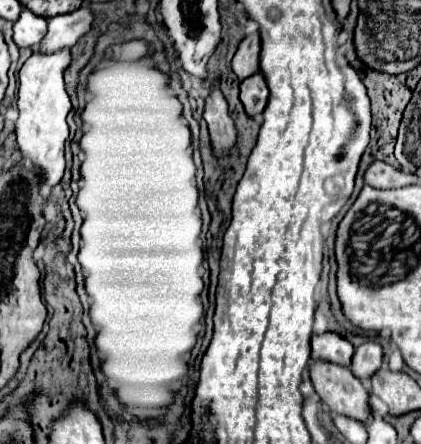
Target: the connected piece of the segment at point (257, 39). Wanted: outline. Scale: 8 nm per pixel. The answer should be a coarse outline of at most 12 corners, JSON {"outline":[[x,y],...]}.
{"outline":[[245,36],[233,72],[245,80],[259,72],[261,36]]}

